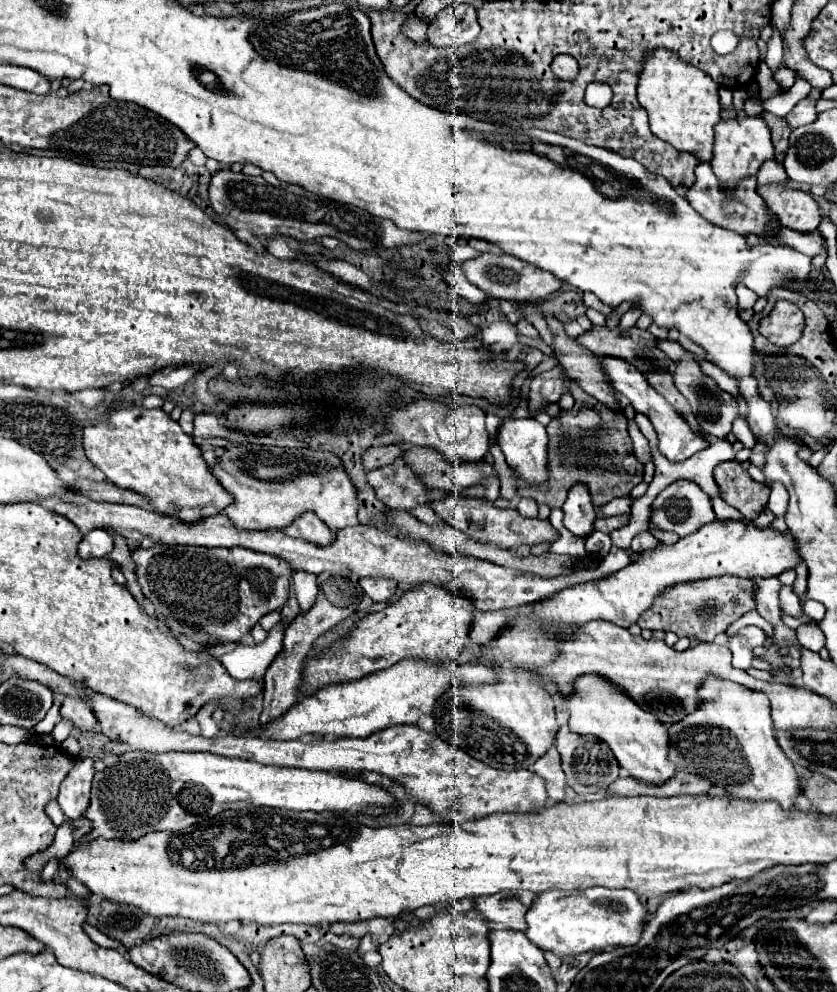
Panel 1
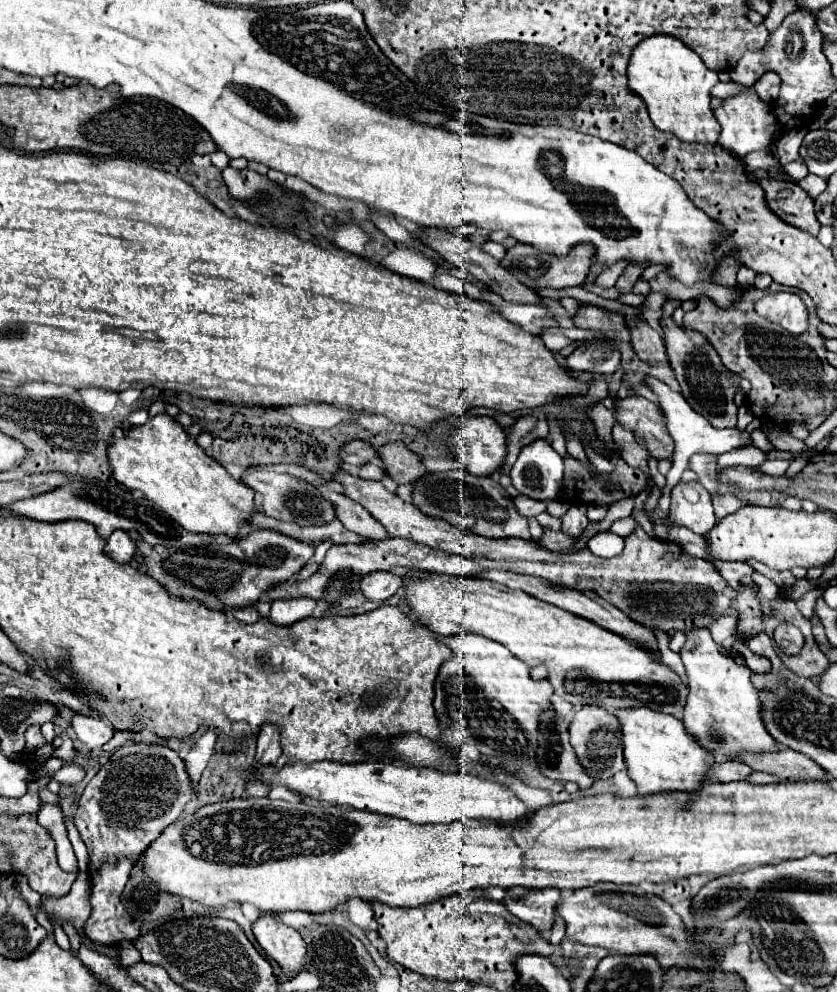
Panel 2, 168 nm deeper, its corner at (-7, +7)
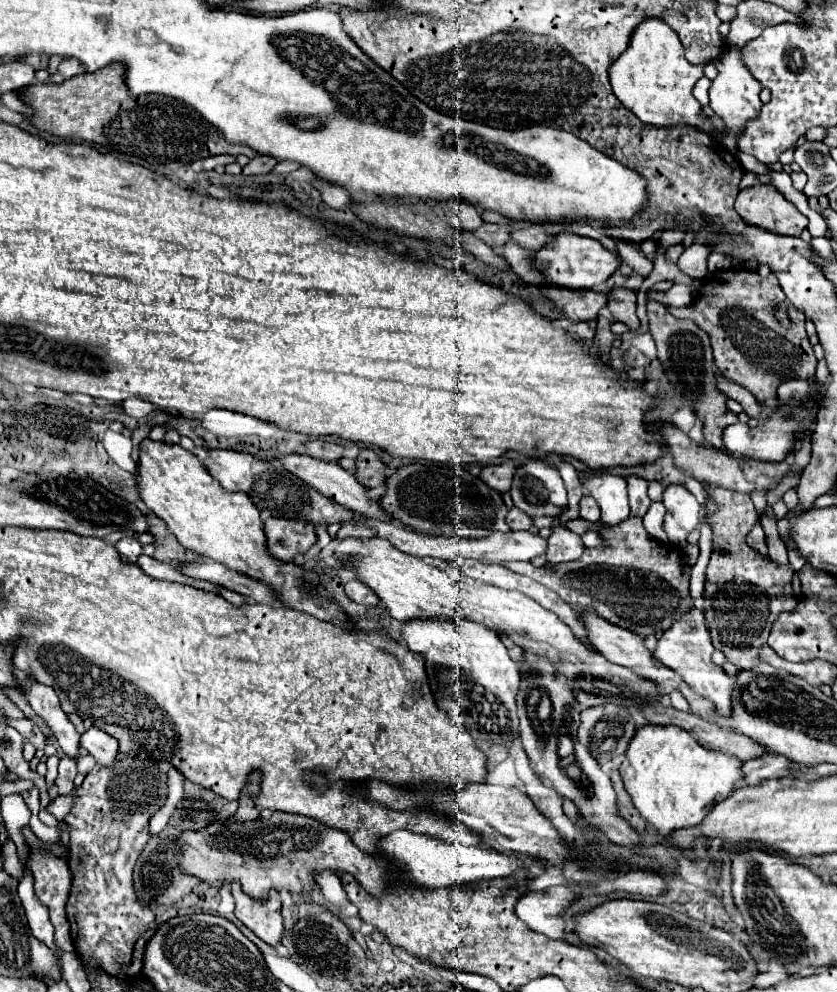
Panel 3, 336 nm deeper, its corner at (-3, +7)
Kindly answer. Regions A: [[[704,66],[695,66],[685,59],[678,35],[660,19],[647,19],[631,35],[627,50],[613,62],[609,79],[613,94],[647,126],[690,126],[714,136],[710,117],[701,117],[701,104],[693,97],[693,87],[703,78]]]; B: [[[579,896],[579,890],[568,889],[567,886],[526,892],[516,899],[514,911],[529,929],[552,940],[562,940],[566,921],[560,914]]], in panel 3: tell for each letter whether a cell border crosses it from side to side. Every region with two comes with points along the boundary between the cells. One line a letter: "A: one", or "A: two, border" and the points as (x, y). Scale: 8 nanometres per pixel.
A: one
B: one

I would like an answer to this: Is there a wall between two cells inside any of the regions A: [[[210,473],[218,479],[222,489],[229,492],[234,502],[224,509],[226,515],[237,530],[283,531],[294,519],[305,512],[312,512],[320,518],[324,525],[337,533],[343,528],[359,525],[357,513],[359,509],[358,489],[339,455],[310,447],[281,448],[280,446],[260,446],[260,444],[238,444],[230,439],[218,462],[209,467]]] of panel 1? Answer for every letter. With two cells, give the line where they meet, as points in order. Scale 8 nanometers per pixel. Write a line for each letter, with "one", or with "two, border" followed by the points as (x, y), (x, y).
A: one

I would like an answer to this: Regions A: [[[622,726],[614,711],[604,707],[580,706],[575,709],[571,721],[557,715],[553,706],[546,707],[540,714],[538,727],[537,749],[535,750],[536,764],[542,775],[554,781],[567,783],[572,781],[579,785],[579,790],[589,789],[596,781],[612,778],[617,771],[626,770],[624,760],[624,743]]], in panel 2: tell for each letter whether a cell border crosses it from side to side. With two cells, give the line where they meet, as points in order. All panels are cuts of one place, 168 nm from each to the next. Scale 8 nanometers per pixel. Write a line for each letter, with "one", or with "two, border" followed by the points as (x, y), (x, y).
A: two, border (571, 721), (568, 727), (569, 742), (583, 768), (596, 780)

